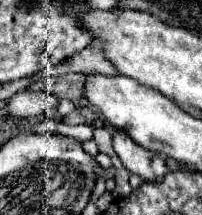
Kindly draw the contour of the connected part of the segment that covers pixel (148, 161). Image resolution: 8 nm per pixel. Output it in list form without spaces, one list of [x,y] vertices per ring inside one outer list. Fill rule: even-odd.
[[[124,130],[114,132],[112,144],[114,144],[114,152],[122,160],[124,168],[132,174],[142,176],[146,182],[160,180],[168,172],[166,162],[164,162],[162,156],[158,156],[158,154],[142,148],[140,144],[132,142],[132,138],[128,138],[124,134]]]

